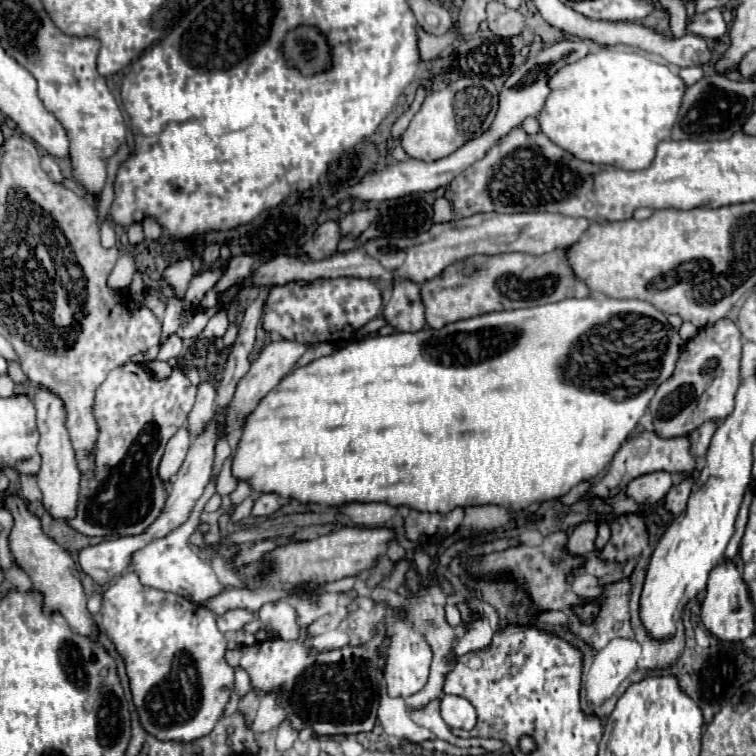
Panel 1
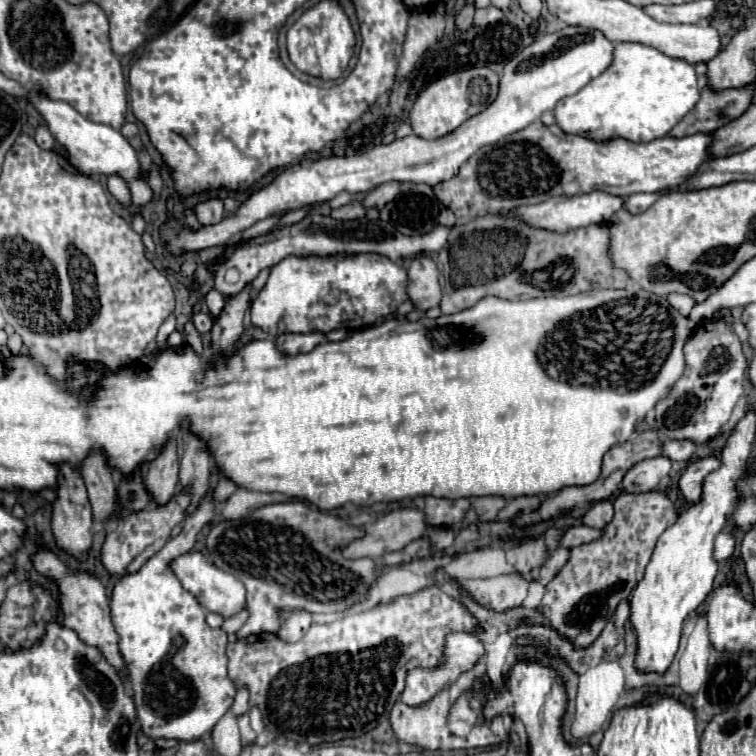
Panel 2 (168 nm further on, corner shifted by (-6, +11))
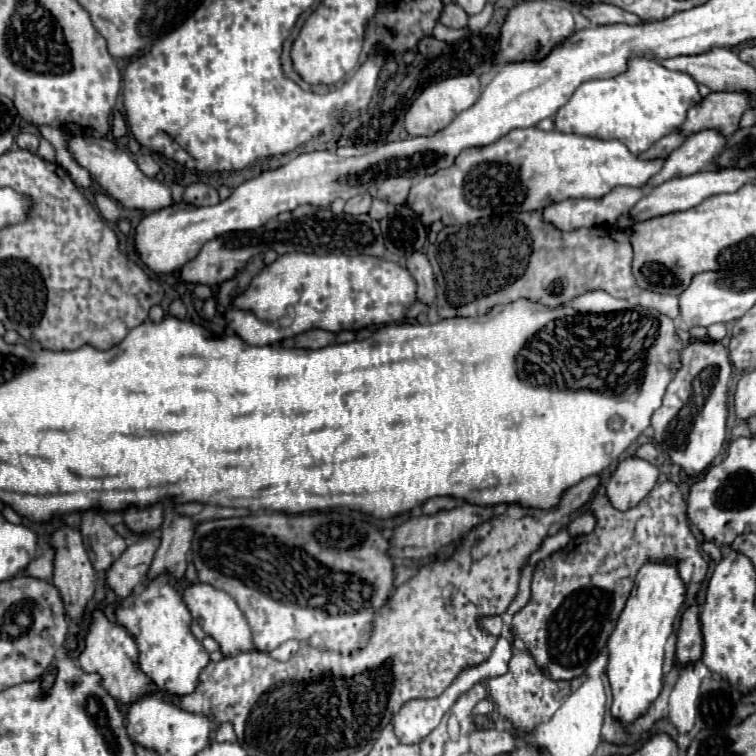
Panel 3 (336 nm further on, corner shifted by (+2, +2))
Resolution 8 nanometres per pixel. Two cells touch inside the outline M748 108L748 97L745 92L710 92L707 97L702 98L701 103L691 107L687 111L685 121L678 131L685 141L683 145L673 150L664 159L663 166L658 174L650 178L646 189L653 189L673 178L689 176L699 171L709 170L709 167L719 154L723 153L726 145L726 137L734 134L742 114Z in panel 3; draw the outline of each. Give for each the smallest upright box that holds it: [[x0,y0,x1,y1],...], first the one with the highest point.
[[678,92,747,137],[646,130,726,189]]

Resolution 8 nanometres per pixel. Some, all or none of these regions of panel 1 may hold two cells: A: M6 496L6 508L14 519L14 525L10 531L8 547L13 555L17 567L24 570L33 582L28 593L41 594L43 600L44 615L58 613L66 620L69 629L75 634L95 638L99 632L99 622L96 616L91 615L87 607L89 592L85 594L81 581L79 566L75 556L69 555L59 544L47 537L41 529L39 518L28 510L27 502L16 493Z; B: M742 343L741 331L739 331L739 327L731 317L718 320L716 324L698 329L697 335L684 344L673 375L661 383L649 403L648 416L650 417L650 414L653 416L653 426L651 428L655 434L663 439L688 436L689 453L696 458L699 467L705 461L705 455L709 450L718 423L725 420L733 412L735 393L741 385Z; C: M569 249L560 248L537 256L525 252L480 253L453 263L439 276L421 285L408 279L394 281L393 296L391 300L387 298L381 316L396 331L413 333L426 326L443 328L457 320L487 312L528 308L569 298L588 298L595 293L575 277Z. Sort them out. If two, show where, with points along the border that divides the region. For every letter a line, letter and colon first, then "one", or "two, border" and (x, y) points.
A: one
B: two, border (718, 422), (708, 419), (693, 429), (688, 435)
C: two, border (420, 285), (419, 292), (424, 306), (424, 317), (427, 325)

